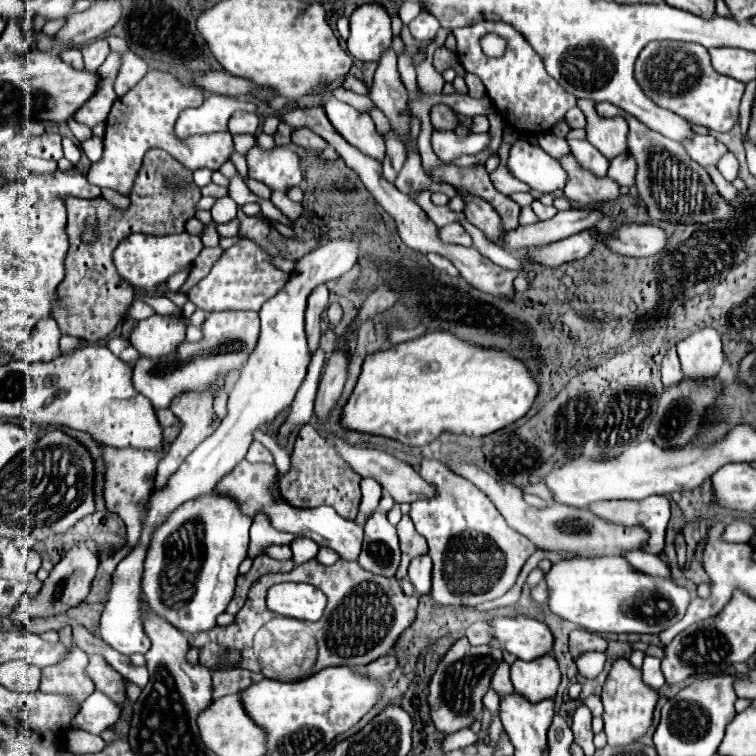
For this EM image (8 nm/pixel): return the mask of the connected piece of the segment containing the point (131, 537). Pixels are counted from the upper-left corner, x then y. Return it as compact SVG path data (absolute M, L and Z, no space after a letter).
M164 428L164 446L158 452L142 452L142 450L116 450L110 446L102 444L104 450L104 460L106 460L106 480L104 480L104 498L106 498L106 506L120 514L120 518L126 524L128 530L128 540L126 546L122 550L113 552L105 560L100 562L102 569L106 574L113 574L119 562L130 552L130 548L138 542L140 536L140 506L144 506L144 498L148 498L148 494L154 490L154 476L156 476L156 466L160 462L160 458L166 452L166 446L170 446L170 442L178 436L178 430L168 430Z

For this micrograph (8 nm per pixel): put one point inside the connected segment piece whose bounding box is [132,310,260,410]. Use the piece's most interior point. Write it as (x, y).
(228, 338)

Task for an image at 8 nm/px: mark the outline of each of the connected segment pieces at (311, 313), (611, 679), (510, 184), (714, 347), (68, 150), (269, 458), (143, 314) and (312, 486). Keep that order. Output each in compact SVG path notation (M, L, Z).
M320 284L308 296L308 306L306 306L306 334L312 352L320 344L320 314L326 306L328 306L328 288L326 284Z
M616 660L602 688L602 704L604 704L602 720L604 720L604 732L608 736L608 746L628 746L632 742L638 742L646 734L646 730L652 726L652 714L654 714L656 702L658 702L658 692L648 688L642 682L640 670L636 670L628 660Z
M502 144L500 146L500 164L498 164L498 168L490 174L490 180L492 180L492 184L494 184L494 188L498 190L498 192L502 192L502 194L512 194L512 192L530 192L530 186L528 184L524 184L524 182L520 182L518 178L512 178L512 174L508 172L508 168L506 168L506 158L508 158L508 148L510 146L506 146L506 144Z
M704 328L682 342L676 344L682 372L684 376L702 376L702 374L718 374L724 354L722 354L722 344L720 344L720 334L714 328Z
M62 138L62 148L64 148L64 158L68 158L72 164L78 164L80 162L80 148L76 142L72 142L70 138Z
M252 442L248 454L246 454L248 462L264 462L264 464L274 464L274 456L270 450L266 450L260 442Z
M134 302L134 304L130 306L130 310L128 310L126 320L144 320L144 318L148 318L148 316L152 316L152 314L154 314L154 310L152 310L148 304Z
M310 424L302 426L294 442L292 470L280 480L280 494L294 508L318 508L332 506L344 518L356 518L360 504L360 476L342 462L342 458L332 450L332 446L318 434Z

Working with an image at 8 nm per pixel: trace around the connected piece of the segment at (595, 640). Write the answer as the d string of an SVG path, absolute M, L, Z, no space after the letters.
M572 630L570 632L570 652L574 658L578 658L582 652L588 650L606 650L608 642L600 634L592 634L586 630Z

